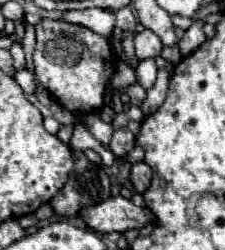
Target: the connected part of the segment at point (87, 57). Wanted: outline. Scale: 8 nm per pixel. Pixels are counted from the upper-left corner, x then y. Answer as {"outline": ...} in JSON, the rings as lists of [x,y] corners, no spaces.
{"outline":[[[42,19],[36,25],[34,75],[50,95],[72,113],[92,113],[102,107],[104,89],[112,75],[110,41],[86,27]]]}

